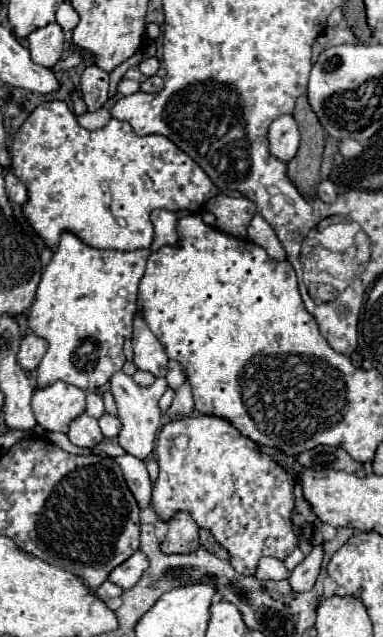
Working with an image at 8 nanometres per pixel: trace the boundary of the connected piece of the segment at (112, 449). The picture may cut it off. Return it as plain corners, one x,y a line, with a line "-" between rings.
109,440
109,442
101,442
101,444
97,444
97,446
93,446
91,448
93,454
99,454
99,452
105,452
105,454
109,454
111,458
117,458
117,456
123,456
125,452
121,450
121,446
115,442
115,440

